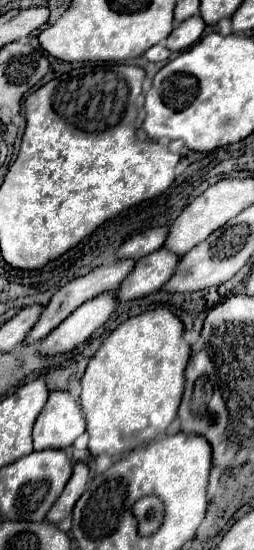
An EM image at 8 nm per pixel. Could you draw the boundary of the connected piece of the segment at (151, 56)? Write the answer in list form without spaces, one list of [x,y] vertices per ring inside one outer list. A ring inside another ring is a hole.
[[[155,44],[155,48],[149,48],[145,52],[145,58],[151,60],[151,62],[163,62],[163,60],[171,58],[171,52],[163,44]]]

